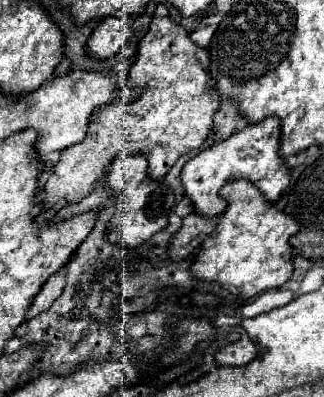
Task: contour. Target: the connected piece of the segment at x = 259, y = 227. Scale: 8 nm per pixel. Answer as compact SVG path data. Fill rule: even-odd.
M236 179L224 185L220 195L230 201L228 209L222 213L216 233L200 247L192 263L192 273L204 281L238 287L244 299L282 287L292 277L290 237L300 231L300 223L268 201L248 179Z

